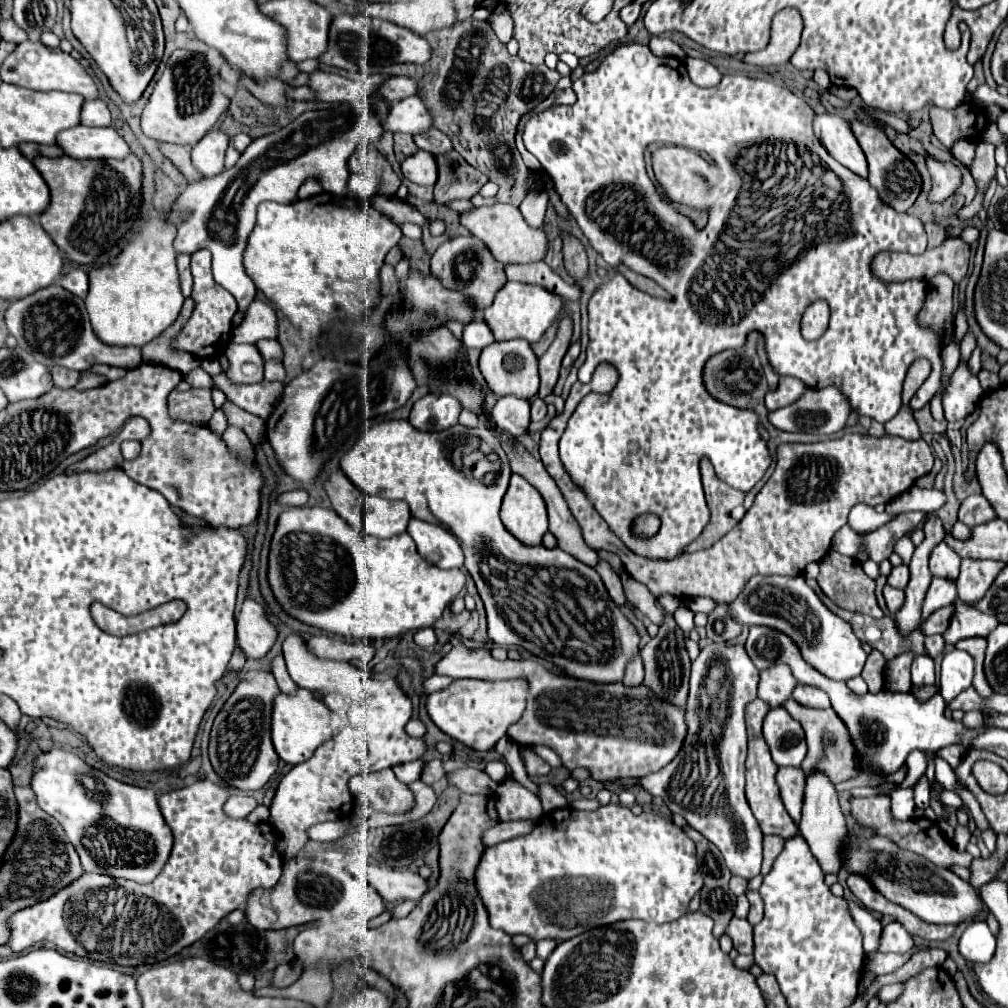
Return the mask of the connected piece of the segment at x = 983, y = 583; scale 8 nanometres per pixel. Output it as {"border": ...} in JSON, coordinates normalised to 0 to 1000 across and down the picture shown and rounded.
{"border":[[[956,554],[952,571],[948,575],[950,593],[958,599],[966,599],[974,595],[978,583],[982,583],[982,579],[986,577],[986,571],[990,571],[990,563],[994,563],[994,558]]]}

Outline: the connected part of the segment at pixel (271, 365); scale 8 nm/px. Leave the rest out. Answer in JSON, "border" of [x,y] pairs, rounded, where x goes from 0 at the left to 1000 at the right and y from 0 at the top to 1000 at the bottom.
{"border":[[[267,357],[262,363],[262,376],[264,378],[282,378],[284,368],[280,358]]]}

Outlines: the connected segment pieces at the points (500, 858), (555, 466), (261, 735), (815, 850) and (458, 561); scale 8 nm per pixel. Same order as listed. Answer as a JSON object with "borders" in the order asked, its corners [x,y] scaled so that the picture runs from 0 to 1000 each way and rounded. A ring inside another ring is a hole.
{"borders":[[[[603,798],[603,800],[595,800],[589,806],[575,806],[569,802],[556,802],[556,804],[548,804],[536,810],[532,821],[522,827],[522,829],[514,829],[514,831],[506,831],[500,833],[498,837],[492,837],[490,841],[482,841],[478,845],[478,851],[472,859],[470,865],[470,879],[474,883],[474,889],[478,893],[478,897],[482,899],[484,905],[484,913],[486,919],[492,923],[500,923],[506,929],[512,927],[522,927],[528,935],[534,935],[538,931],[548,931],[552,935],[560,935],[563,931],[569,931],[571,927],[579,927],[587,921],[593,919],[605,919],[617,913],[639,913],[639,915],[647,915],[647,917],[661,917],[661,915],[669,915],[675,909],[679,909],[683,905],[683,897],[688,891],[688,887],[694,885],[696,881],[696,867],[690,855],[690,841],[688,835],[679,827],[677,821],[673,821],[667,813],[663,813],[661,810],[657,810],[655,806],[637,806],[635,810],[629,810],[625,806],[625,802],[615,800],[615,798]]],[[[569,379],[558,413],[548,415],[538,429],[536,454],[554,484],[558,484],[558,490],[565,500],[565,508],[577,524],[581,540],[589,546],[613,550],[623,569],[629,575],[639,577],[649,591],[657,587],[673,593],[683,589],[700,589],[712,597],[724,597],[732,591],[736,579],[740,579],[740,575],[748,569],[794,571],[800,560],[813,558],[821,550],[825,532],[839,520],[839,512],[847,500],[879,500],[899,488],[911,472],[921,470],[927,462],[925,446],[915,435],[897,437],[881,431],[875,435],[839,431],[831,437],[817,437],[812,440],[776,440],[770,444],[770,464],[764,476],[750,490],[746,504],[732,518],[732,522],[720,530],[720,534],[700,546],[687,550],[679,548],[663,558],[641,556],[621,546],[621,542],[601,524],[601,518],[593,512],[579,486],[569,480],[554,452],[554,437],[573,399],[583,389],[587,389],[583,381]]],[[[244,667],[216,706],[208,728],[208,756],[216,770],[238,784],[258,784],[276,762],[276,748],[268,732],[270,694],[278,687],[270,667]]],[[[817,764],[800,768],[796,813],[792,815],[792,821],[794,821],[794,829],[802,835],[806,847],[812,851],[815,863],[819,867],[831,867],[833,865],[833,841],[837,839],[837,831],[839,831],[839,815],[831,798],[831,786]]],[[[409,514],[403,528],[413,538],[415,550],[429,562],[435,563],[456,563],[460,560],[458,544],[454,536],[440,526],[437,520],[427,520],[415,514]]]]}

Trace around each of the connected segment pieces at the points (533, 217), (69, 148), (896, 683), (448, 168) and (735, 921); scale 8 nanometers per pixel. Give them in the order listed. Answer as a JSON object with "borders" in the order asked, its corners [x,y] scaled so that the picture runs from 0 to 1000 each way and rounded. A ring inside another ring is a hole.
{"borders":[[[[528,188],[526,194],[522,194],[522,198],[516,202],[516,210],[528,226],[538,226],[542,202],[544,202],[544,190],[542,188]]],[[[73,125],[58,131],[56,145],[71,157],[121,157],[129,153],[127,143],[113,127]]],[[[897,647],[897,649],[891,649],[889,653],[881,655],[879,657],[879,663],[877,663],[877,683],[883,685],[883,687],[901,687],[905,681],[903,681],[903,659],[907,655],[907,647]]],[[[452,149],[442,153],[433,153],[435,163],[435,181],[431,185],[431,200],[440,202],[454,196],[468,196],[474,192],[476,185],[482,183],[482,175],[466,165]]],[[[726,909],[720,927],[726,931],[726,937],[732,942],[732,946],[746,946],[748,935],[746,935],[746,919],[742,913]]]]}

